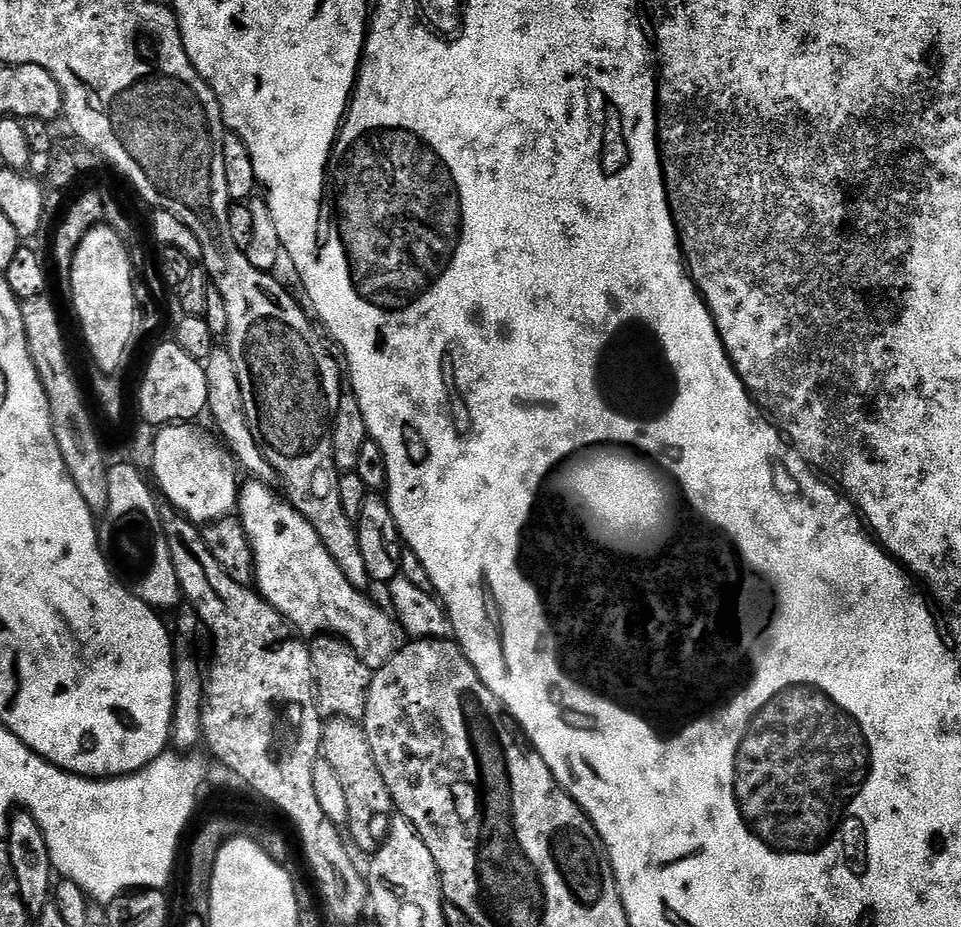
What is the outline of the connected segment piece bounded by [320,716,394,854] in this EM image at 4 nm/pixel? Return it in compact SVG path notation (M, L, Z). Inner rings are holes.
M334 716L325 719L323 725L320 751L322 758L330 762L330 767L334 769L334 775L338 777L338 782L346 794L347 835L355 847L357 844L365 854L371 854L383 846L388 830L392 827L394 815L392 795L390 790L386 790L386 782L382 782L382 774L378 771L378 762L374 762L374 754L370 750L370 742L364 733L363 723Z

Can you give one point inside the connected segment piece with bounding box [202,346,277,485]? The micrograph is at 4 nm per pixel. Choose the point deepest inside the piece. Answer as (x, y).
(225, 404)

